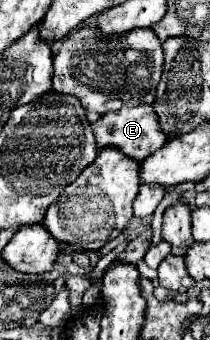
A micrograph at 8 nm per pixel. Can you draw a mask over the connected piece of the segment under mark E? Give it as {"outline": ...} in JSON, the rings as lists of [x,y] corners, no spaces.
{"outline":[[[137,105],[131,109],[119,109],[119,113],[105,113],[97,123],[93,123],[93,129],[95,139],[99,141],[99,149],[115,145],[125,155],[137,161],[145,161],[151,153],[155,153],[155,149],[159,149],[167,141],[167,135],[159,129],[159,117],[151,105]]]}

